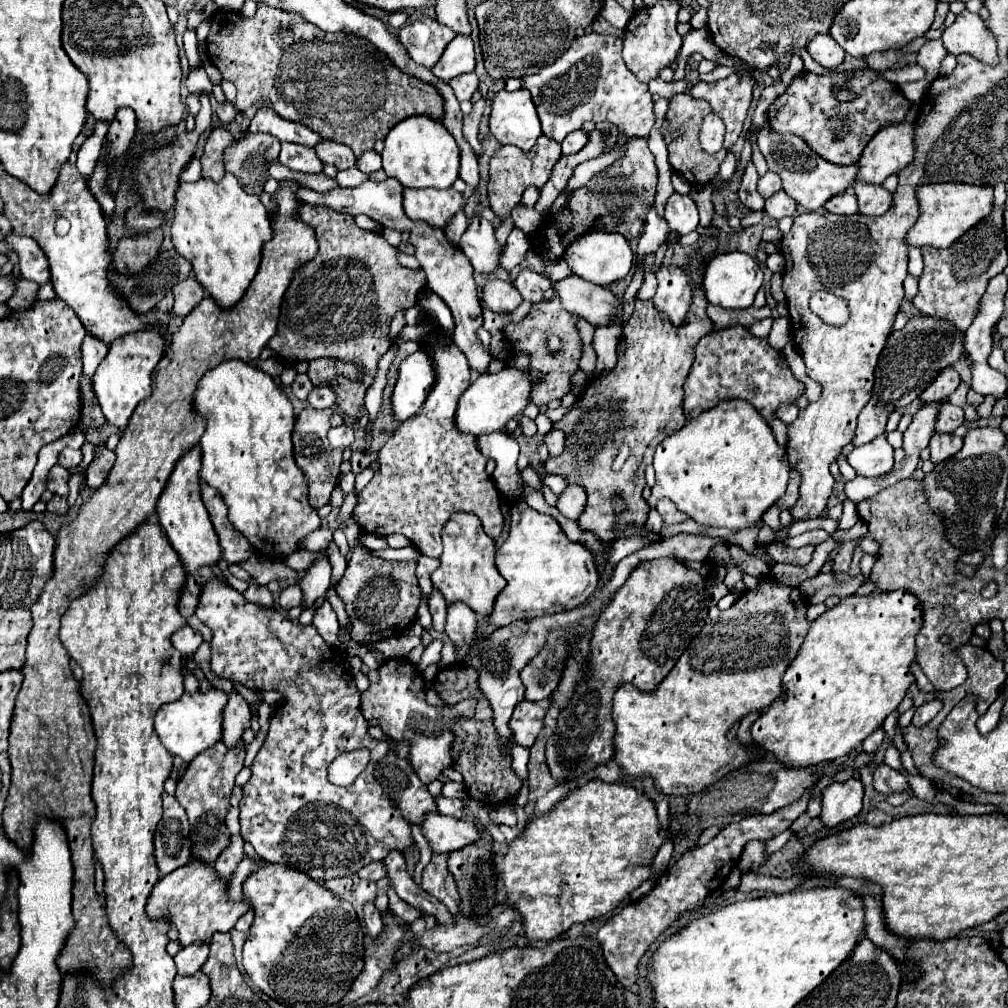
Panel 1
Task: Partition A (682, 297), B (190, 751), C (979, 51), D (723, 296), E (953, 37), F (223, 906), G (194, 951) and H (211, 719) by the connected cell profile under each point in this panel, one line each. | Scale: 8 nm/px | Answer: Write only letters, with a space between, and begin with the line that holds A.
A
B H
C E
D
F
G

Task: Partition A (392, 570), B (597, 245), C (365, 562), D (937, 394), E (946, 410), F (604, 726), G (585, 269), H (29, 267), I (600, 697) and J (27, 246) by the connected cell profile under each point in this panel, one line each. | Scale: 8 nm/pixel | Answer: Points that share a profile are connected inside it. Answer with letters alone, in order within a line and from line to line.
A C
B G
D
E
F I
H J

